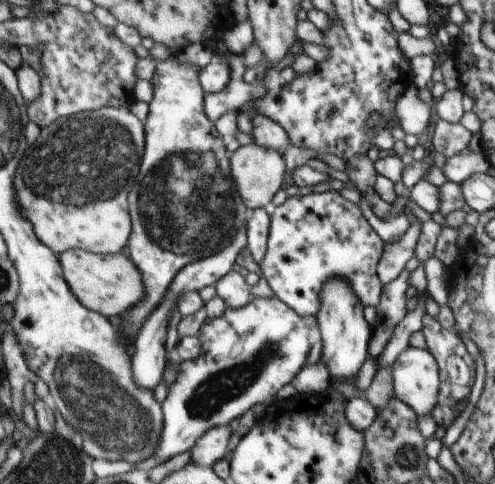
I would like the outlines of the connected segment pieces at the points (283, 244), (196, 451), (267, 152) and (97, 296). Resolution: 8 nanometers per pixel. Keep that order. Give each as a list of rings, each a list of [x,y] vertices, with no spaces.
[[[327,190],[321,193],[311,191],[307,195],[287,197],[269,215],[268,235],[263,258],[258,262],[259,275],[273,291],[273,294],[299,316],[315,316],[319,308],[319,289],[329,279],[345,279],[358,296],[363,306],[376,306],[381,298],[382,284],[376,273],[381,258],[383,240],[371,228],[361,209],[344,199],[338,192]]]
[[[229,426],[210,428],[190,448],[191,462],[200,467],[212,467],[218,460],[223,459],[230,434]]]
[[[255,143],[237,147],[231,155],[231,178],[242,197],[243,204],[251,211],[263,209],[267,202],[271,202],[273,194],[281,188],[285,164],[274,148],[263,147]]]
[[[71,249],[58,255],[62,265],[62,275],[70,291],[81,303],[92,311],[103,316],[122,316],[130,311],[146,295],[146,286],[142,281],[142,273],[134,265],[134,261],[125,254],[96,255],[81,249]]]

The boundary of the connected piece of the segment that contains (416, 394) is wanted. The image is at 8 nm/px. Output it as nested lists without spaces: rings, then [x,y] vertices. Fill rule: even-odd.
[[[408,346],[392,366],[392,391],[417,416],[427,416],[436,403],[439,390],[436,359],[427,349]]]

